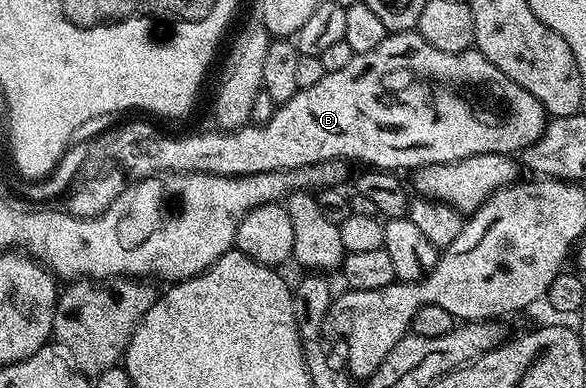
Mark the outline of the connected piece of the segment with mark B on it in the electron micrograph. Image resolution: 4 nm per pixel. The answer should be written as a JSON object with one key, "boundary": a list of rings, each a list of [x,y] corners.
{"boundary":[[[416,31],[389,33],[383,39],[383,43],[379,43],[379,47],[375,47],[375,51],[355,53],[351,63],[347,63],[347,67],[343,67],[340,71],[335,71],[334,73],[327,73],[323,79],[319,79],[319,83],[315,83],[315,87],[298,89],[291,100],[284,101],[282,105],[277,106],[275,115],[271,115],[271,119],[267,119],[265,125],[250,123],[241,126],[240,129],[216,131],[217,133],[201,133],[198,137],[169,135],[165,141],[144,141],[128,155],[121,158],[117,164],[112,165],[109,170],[104,172],[104,176],[96,177],[96,179],[91,179],[90,181],[81,181],[68,194],[68,197],[70,197],[67,211],[73,217],[97,217],[103,211],[107,211],[107,207],[111,203],[115,203],[115,199],[119,199],[119,195],[123,195],[126,187],[134,185],[137,181],[142,181],[144,177],[156,177],[158,173],[210,173],[211,175],[223,175],[224,177],[242,177],[243,175],[259,175],[267,171],[302,169],[308,165],[318,165],[324,161],[344,161],[346,163],[362,161],[365,164],[362,166],[372,167],[377,171],[402,171],[401,169],[412,171],[421,168],[423,165],[451,163],[459,159],[467,159],[471,155],[483,155],[484,153],[517,155],[520,154],[522,149],[526,149],[531,143],[535,143],[535,139],[539,139],[539,135],[543,135],[546,124],[547,114],[539,103],[539,99],[535,99],[535,95],[523,91],[523,87],[519,87],[519,83],[507,79],[507,75],[503,75],[503,71],[499,71],[499,67],[495,67],[495,63],[491,63],[483,54],[478,53],[476,48],[468,49],[462,53],[448,53],[447,51],[438,51],[436,47],[428,45]]]}

